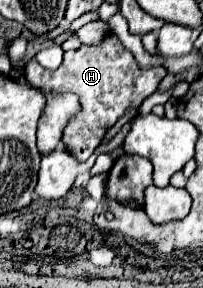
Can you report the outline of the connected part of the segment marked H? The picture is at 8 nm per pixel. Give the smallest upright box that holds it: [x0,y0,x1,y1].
[24,36,166,162]

